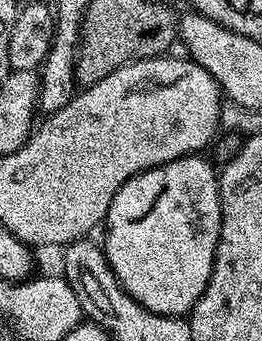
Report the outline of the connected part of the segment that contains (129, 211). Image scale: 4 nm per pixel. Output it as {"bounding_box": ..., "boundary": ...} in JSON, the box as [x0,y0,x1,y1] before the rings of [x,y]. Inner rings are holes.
{"bounding_box":[102,153,220,316],"boundary":[[[200,153],[187,155],[181,159],[170,161],[166,165],[158,165],[157,167],[150,168],[149,171],[138,173],[134,177],[127,179],[118,189],[118,193],[114,193],[114,201],[110,201],[110,209],[108,210],[106,220],[108,232],[105,233],[104,239],[102,238],[104,255],[108,259],[110,269],[115,273],[116,279],[122,284],[127,295],[134,297],[134,301],[138,301],[146,309],[150,309],[159,315],[187,316],[191,312],[192,306],[202,297],[202,293],[210,281],[210,273],[214,265],[216,246],[220,236],[220,180],[217,168],[215,166],[212,168],[203,159],[204,157]]]}

